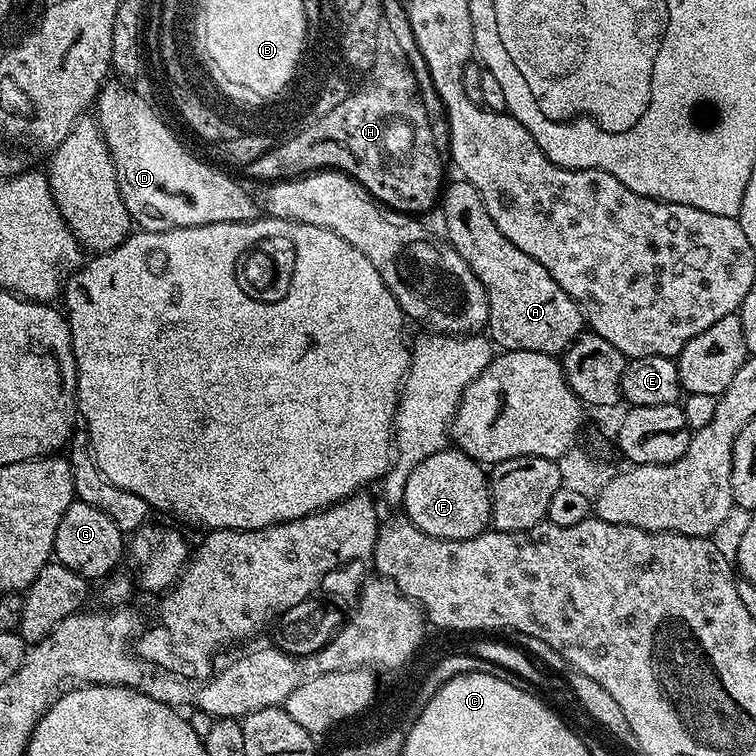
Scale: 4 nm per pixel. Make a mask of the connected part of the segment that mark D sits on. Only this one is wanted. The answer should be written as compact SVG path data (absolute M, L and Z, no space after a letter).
M113 82L105 83L104 87L100 89L100 93L96 96L96 102L94 105L94 119L100 126L100 134L104 137L106 146L108 147L108 153L112 155L112 161L114 162L114 170L116 171L116 177L118 178L118 186L120 187L120 193L122 194L122 202L126 206L126 210L131 214L133 221L143 231L146 232L165 232L166 230L174 230L175 228L193 228L194 226L206 226L207 224L217 224L218 222L242 222L243 220L255 220L258 216L258 200L251 196L242 185L236 180L231 180L224 172L219 172L216 168L211 168L207 164L208 160L201 158L191 151L188 152L180 145L181 137L177 135L175 131L173 133L170 129L164 125L164 120L143 100L140 96L135 96L130 89L127 88L127 83L116 82L120 84L112 84Z

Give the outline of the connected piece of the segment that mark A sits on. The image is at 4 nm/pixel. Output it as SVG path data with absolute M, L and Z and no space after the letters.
M456 178L442 192L447 243L474 270L488 299L487 335L497 349L505 352L534 350L547 356L562 354L585 331L586 321L574 298L550 278L550 274L530 254L522 254L486 214L486 206L470 181Z

